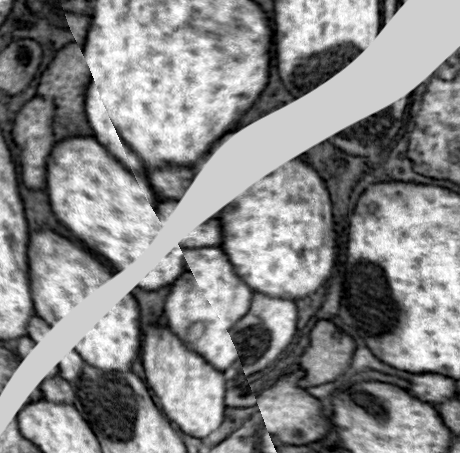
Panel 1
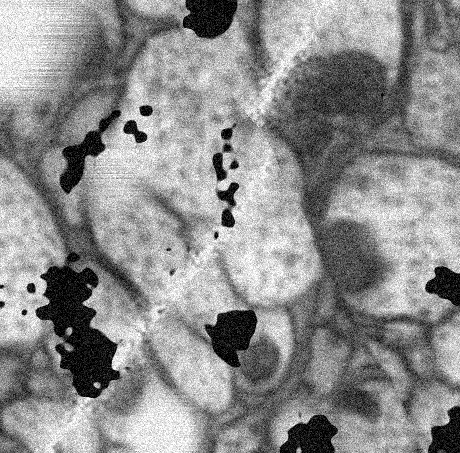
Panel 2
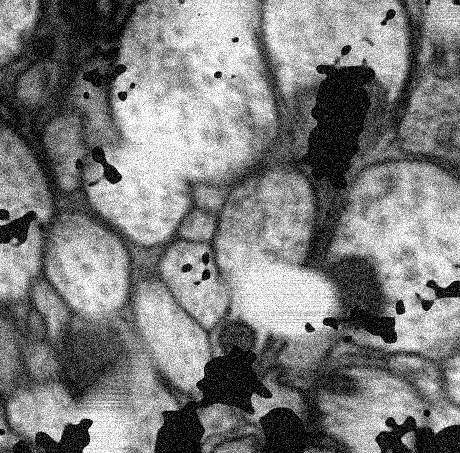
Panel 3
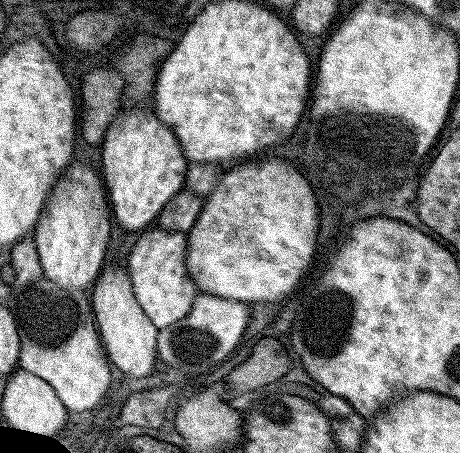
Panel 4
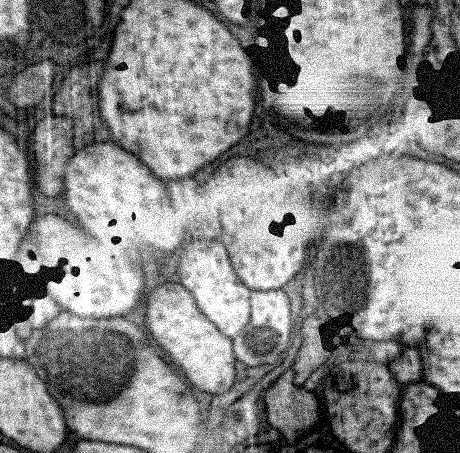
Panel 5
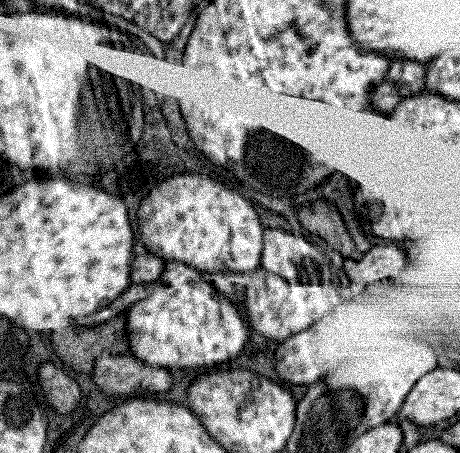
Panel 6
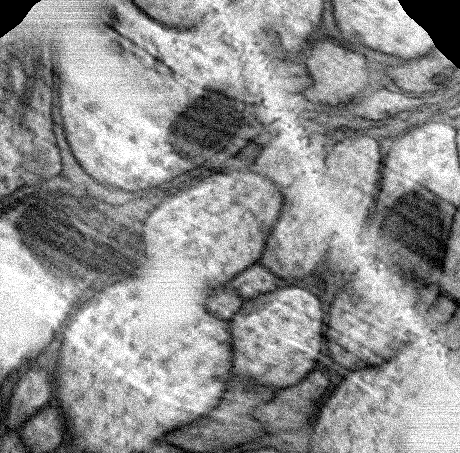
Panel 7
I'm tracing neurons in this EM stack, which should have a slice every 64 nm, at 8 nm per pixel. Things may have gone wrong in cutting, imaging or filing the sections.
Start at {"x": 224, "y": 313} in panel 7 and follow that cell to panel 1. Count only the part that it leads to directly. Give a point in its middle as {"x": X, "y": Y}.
{"x": 169, "y": 184}

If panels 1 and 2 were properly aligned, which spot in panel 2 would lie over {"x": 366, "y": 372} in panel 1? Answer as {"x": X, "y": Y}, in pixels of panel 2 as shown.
{"x": 363, "y": 372}

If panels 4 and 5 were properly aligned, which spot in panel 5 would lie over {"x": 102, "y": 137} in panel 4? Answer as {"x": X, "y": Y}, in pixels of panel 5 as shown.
{"x": 62, "y": 188}

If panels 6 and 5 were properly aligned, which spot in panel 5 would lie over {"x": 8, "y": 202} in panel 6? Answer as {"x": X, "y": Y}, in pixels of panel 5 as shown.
{"x": 219, "y": 26}

